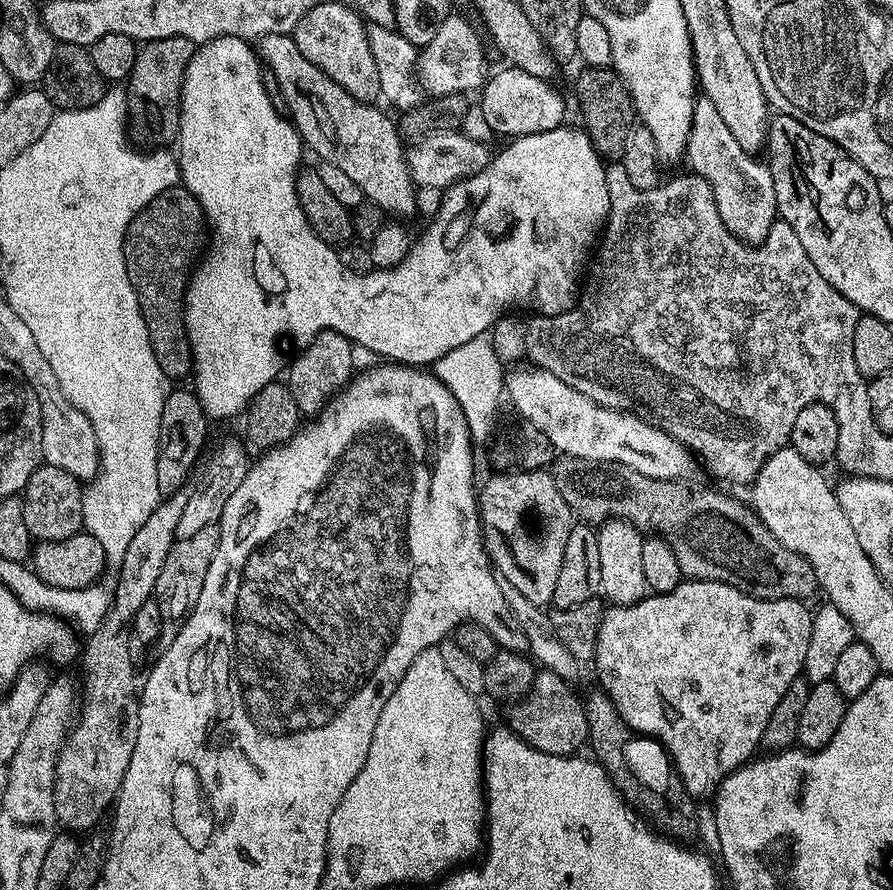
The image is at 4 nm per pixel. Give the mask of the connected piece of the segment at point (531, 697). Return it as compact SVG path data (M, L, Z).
M547 670L536 673L532 691L522 700L515 701L508 712L507 727L521 736L530 746L555 756L574 756L580 747L589 743L588 723L584 713L584 700L576 697L573 685L558 674Z

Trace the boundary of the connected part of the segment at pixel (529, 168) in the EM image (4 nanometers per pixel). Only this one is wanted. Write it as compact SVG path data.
M227 36L226 38L218 38L217 40L210 41L209 44L201 44L197 47L196 52L190 58L190 66L186 66L186 78L184 79L182 90L180 91L180 134L178 137L178 145L180 144L180 152L178 151L180 179L183 187L188 188L190 194L194 194L194 198L198 198L198 202L204 207L204 214L207 223L210 225L211 244L213 240L212 249L210 249L211 244L207 249L207 252L209 251L208 257L206 257L205 260L203 257L203 259L199 261L198 267L193 271L188 281L188 293L184 295L184 325L188 331L188 341L192 347L192 374L190 380L191 383L196 383L196 385L194 385L194 391L198 398L198 402L202 406L202 410L213 421L228 420L231 416L236 416L238 414L240 416L241 413L248 408L251 401L255 398L255 395L258 394L258 392L268 383L275 381L277 377L285 371L286 365L289 363L294 349L299 350L306 346L310 346L310 342L314 342L314 338L319 332L337 332L338 334L342 334L347 340L352 341L353 345L360 347L361 344L366 351L373 352L376 356L384 356L380 358L394 364L402 364L405 366L432 366L435 365L436 361L442 358L443 355L449 354L450 350L454 350L455 347L462 346L463 343L470 342L471 339L485 335L485 333L491 329L492 325L509 310L524 310L520 308L532 308L528 310L541 316L557 316L558 314L568 312L571 308L576 307L578 303L578 293L582 288L582 277L585 275L586 269L589 267L590 257L593 255L594 249L597 247L598 241L601 239L602 233L608 223L608 211L610 210L610 194L606 190L606 164L596 152L596 147L590 142L588 133L584 131L583 127L576 126L576 128L568 128L569 126L561 126L554 130L546 130L542 134L530 134L529 136L518 136L509 139L507 143L505 143L508 145L506 145L500 153L497 151L495 155L491 157L489 164L481 170L480 173L476 173L472 177L466 177L465 180L458 181L443 193L443 200L439 210L437 210L436 216L427 221L426 226L428 226L428 229L426 229L417 240L415 237L414 243L408 249L406 258L402 258L402 262L397 268L378 268L370 272L355 272L346 266L342 266L339 251L337 251L333 245L327 244L322 238L318 238L318 234L314 234L314 230L310 226L306 214L302 214L302 206L298 202L296 177L302 168L302 165L300 165L300 159L303 158L304 154L306 155L306 145L304 141L300 139L300 135L296 131L296 127L291 119L275 109L274 102L271 101L269 85L264 85L263 75L265 76L265 73L262 71L262 61L258 55L257 49L247 40L239 40L233 36Z

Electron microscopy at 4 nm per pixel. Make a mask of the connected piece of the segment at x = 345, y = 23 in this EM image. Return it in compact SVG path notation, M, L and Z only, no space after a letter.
M332 2L314 6L314 10L302 14L302 22L298 22L290 35L296 39L303 57L308 58L348 94L370 105L375 105L381 99L378 66L374 66L374 54L370 54L368 28L364 17L355 7L348 5L347 8L344 4Z

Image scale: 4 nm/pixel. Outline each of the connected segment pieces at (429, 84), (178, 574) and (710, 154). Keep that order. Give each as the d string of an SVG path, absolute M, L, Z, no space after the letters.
M459 14L448 16L446 22L442 22L442 26L438 28L438 34L434 34L434 38L430 38L430 42L422 50L418 60L418 79L427 93L429 90L431 97L469 94L472 91L475 93L485 83L490 72L488 56L484 53L485 41L477 25L473 24Z
M216 524L205 526L193 534L191 538L182 538L173 544L166 554L166 562L162 562L162 574L158 574L158 582L154 599L162 610L165 641L175 638L181 624L188 619L198 602L198 594L202 594L202 586L206 582L206 570L210 570L210 562L214 562L214 554L218 550L220 529Z
M703 98L697 99L696 103L694 104L694 114L692 115L692 125L690 126L688 147L686 149L686 161L688 160L689 166L692 167L689 169L691 169L695 175L706 178L706 182L714 190L714 202L718 206L718 214L722 218L722 222L726 222L728 229L731 230L731 232L734 233L738 239L744 241L745 244L754 245L759 244L760 241L766 238L766 234L770 230L770 226L775 222L776 219L778 219L778 213L776 211L776 199L774 198L774 178L770 174L767 163L760 161L759 164L756 159L757 157L753 155L753 153L742 150L742 145L740 145L740 143L734 139L734 134L730 134L730 129L726 127L726 122L724 119L718 115L718 109L714 107L714 102L710 102L709 100Z

